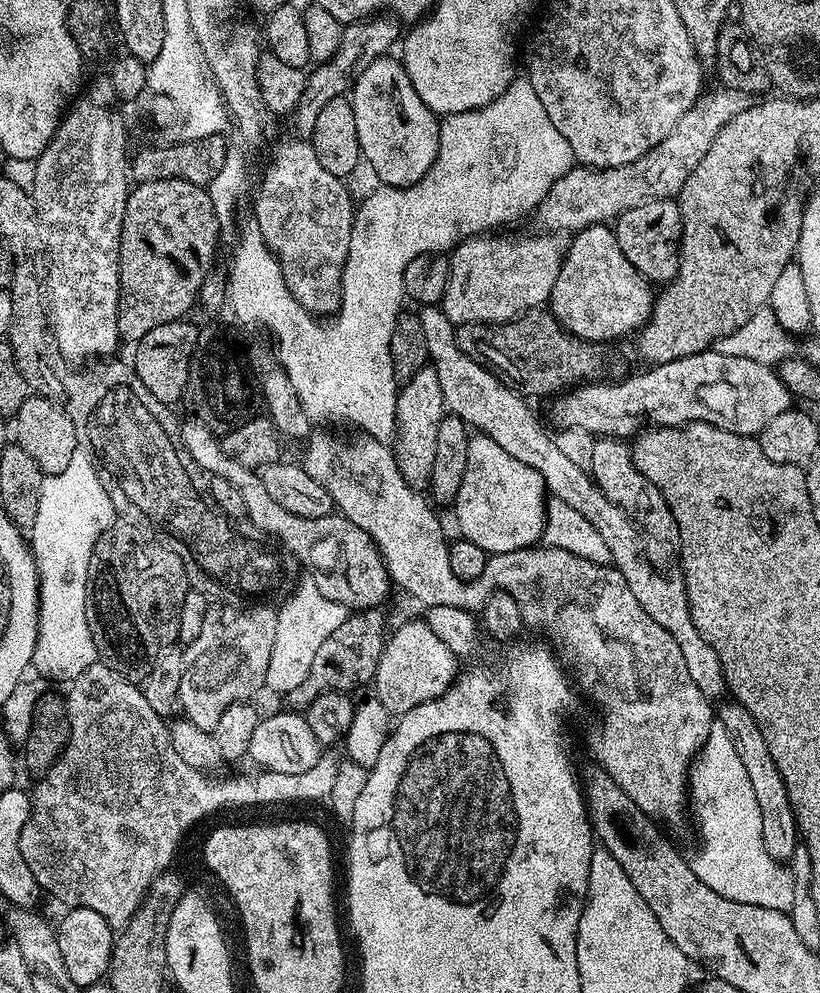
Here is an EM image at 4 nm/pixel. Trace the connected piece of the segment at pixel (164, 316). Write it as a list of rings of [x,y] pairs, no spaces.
[[[155,180],[154,182],[146,182],[139,186],[133,187],[128,193],[128,201],[126,202],[126,210],[124,211],[124,221],[122,222],[122,230],[126,230],[126,234],[130,232],[134,238],[140,240],[140,248],[144,244],[146,252],[144,252],[144,260],[138,260],[136,264],[126,264],[120,262],[120,309],[118,310],[118,330],[120,331],[121,341],[139,342],[146,334],[150,334],[150,330],[154,330],[154,326],[162,326],[166,322],[174,322],[175,320],[187,317],[188,311],[191,310],[192,304],[197,303],[200,288],[205,280],[209,279],[212,268],[212,259],[216,256],[216,243],[220,240],[220,227],[222,221],[217,216],[212,199],[208,193],[207,187],[195,184],[194,182],[186,182],[185,180]]]

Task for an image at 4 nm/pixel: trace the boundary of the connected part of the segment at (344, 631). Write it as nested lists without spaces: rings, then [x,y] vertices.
[[[365,608],[350,614],[326,642],[314,654],[310,672],[302,680],[300,686],[285,693],[284,700],[294,710],[306,710],[309,705],[332,689],[337,688],[339,692],[352,692],[360,684],[371,683],[377,670],[380,655],[384,653],[386,643],[386,631],[384,632],[384,616],[380,608]]]

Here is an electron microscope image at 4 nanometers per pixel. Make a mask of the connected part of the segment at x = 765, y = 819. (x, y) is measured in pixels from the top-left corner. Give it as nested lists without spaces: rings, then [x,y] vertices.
[[[735,702],[727,703],[721,708],[719,705],[718,722],[730,734],[734,750],[738,750],[738,758],[742,758],[742,766],[750,778],[750,786],[754,786],[754,799],[758,802],[758,810],[762,810],[762,842],[777,862],[791,861],[798,846],[798,829],[786,786],[782,782],[782,774],[778,766],[774,766],[774,758],[770,758],[770,750],[766,750],[766,738],[762,738],[758,722],[750,718],[750,710]]]

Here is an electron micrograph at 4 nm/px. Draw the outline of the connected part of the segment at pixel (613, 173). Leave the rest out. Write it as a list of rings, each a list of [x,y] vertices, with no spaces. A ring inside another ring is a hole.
[[[721,87],[720,92],[703,95],[695,104],[678,118],[674,130],[658,142],[642,158],[630,162],[626,166],[613,168],[573,168],[554,184],[546,198],[540,204],[538,217],[545,224],[547,231],[568,232],[575,234],[591,224],[608,224],[615,221],[626,210],[634,206],[642,206],[655,200],[670,200],[679,197],[686,178],[706,158],[706,150],[710,150],[710,142],[718,138],[718,130],[730,122],[746,107],[746,100],[741,93]]]

